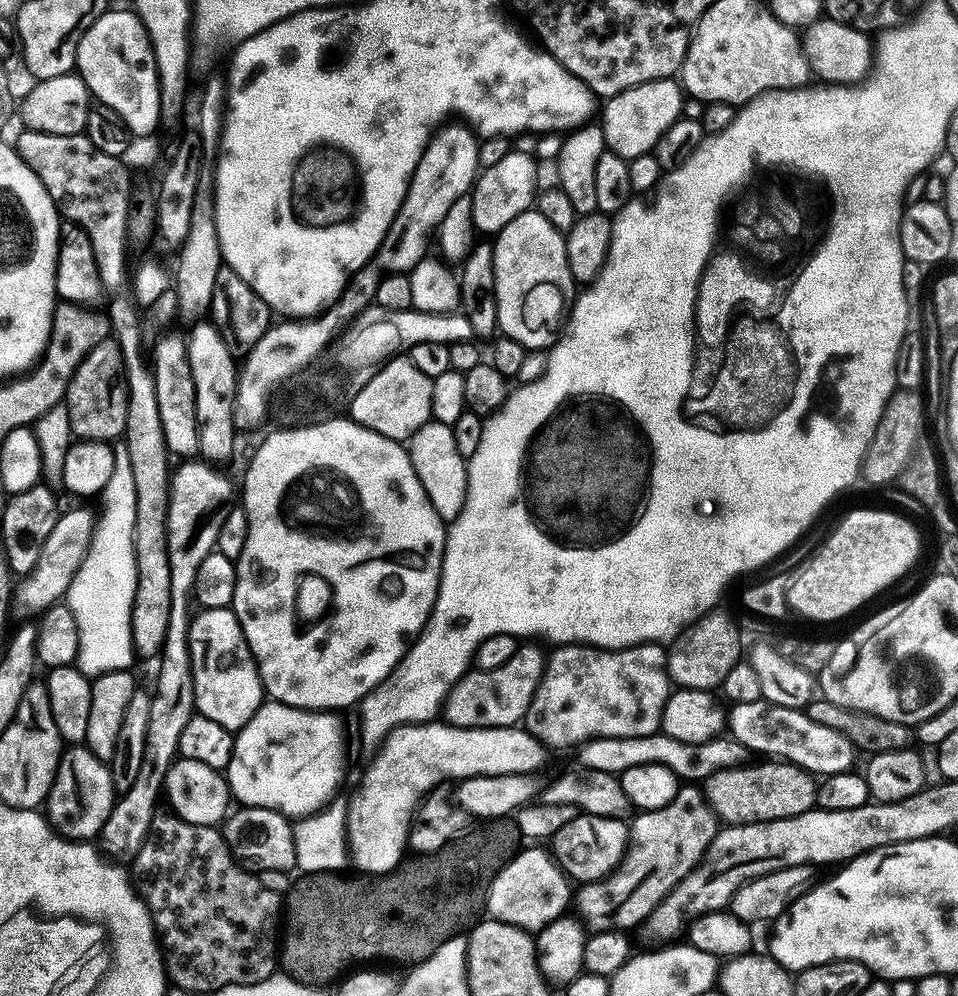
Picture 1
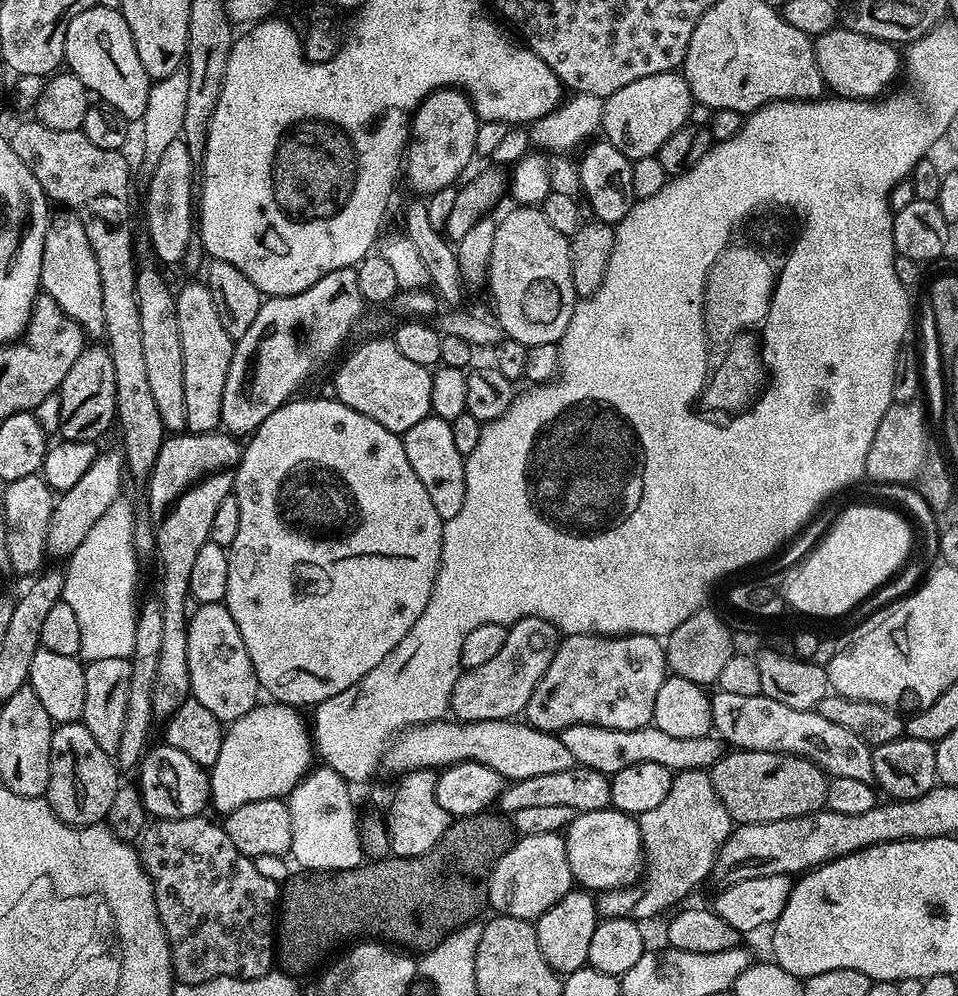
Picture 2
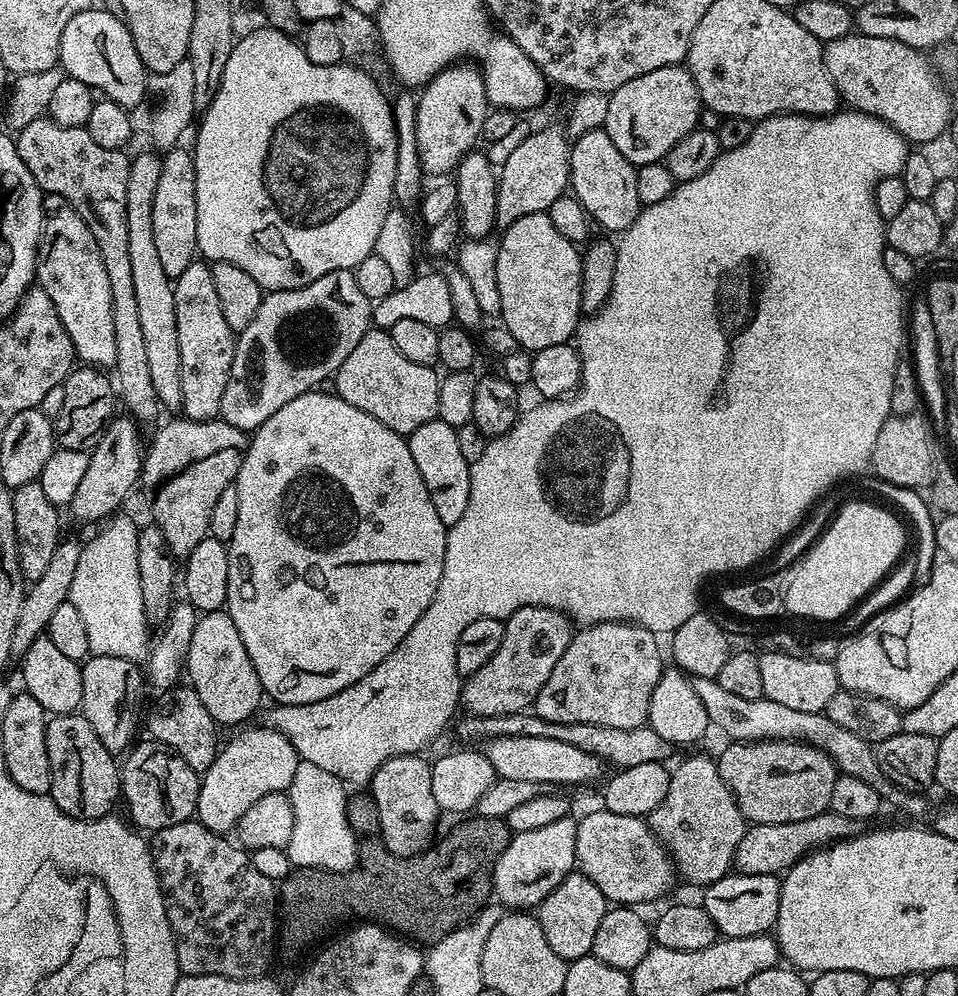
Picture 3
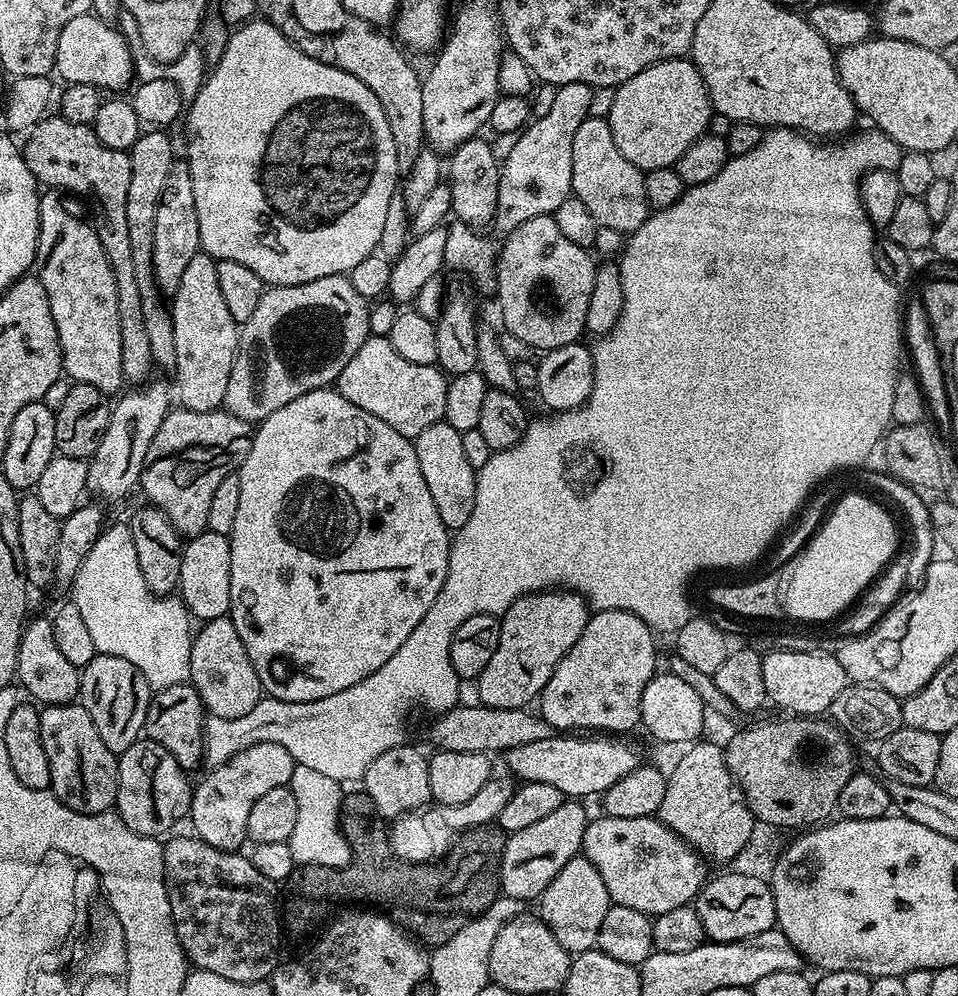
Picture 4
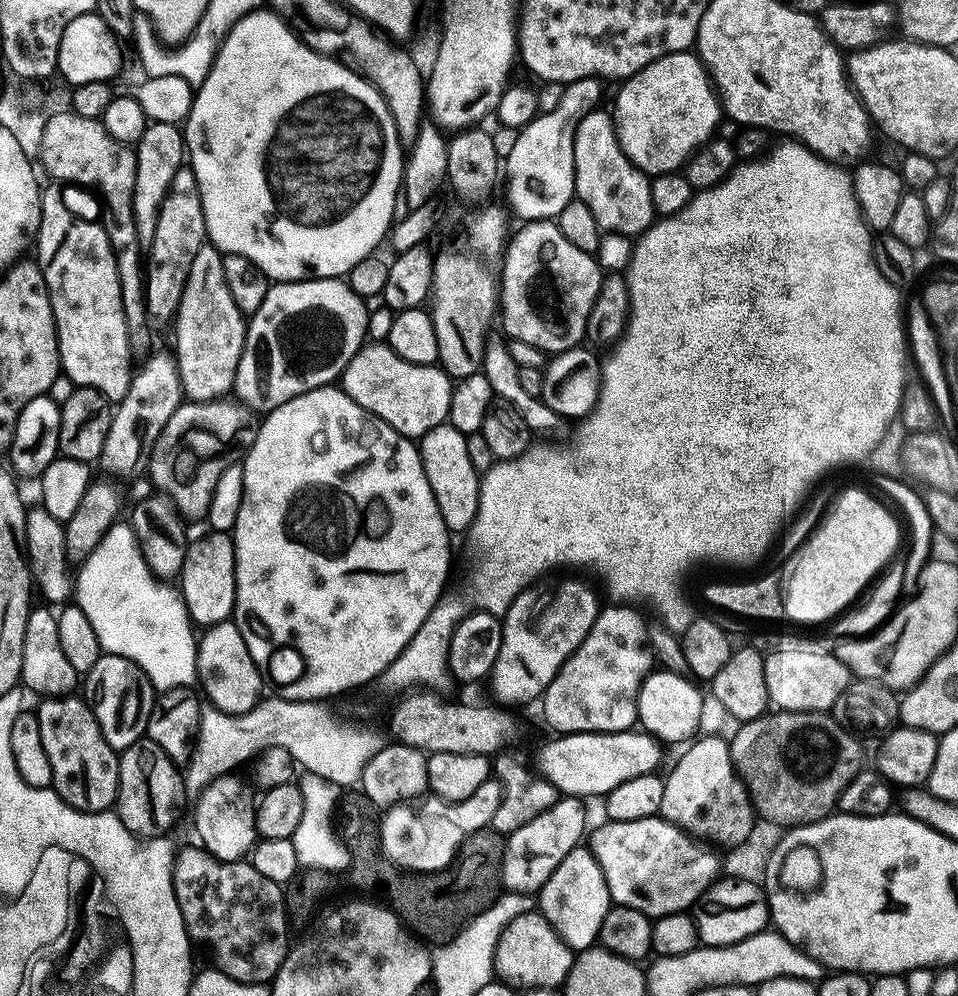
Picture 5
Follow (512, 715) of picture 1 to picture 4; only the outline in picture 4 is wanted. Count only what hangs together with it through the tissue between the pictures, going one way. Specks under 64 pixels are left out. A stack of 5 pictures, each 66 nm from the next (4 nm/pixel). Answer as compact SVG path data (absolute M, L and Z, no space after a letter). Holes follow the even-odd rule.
M575 590L531 592L529 596L518 598L509 608L503 609L498 650L494 650L494 658L486 662L486 670L482 670L474 681L476 692L480 695L479 703L486 708L522 708L531 705L531 700L533 703L543 692L546 682L550 682L550 674L554 674L558 662L562 662L570 646L578 642L589 615L589 605Z

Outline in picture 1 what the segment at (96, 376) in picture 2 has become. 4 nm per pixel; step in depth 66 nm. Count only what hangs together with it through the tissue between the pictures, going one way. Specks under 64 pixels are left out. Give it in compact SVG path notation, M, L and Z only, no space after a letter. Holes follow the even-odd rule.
M114 338L98 342L74 370L62 403L68 408L71 435L80 440L115 441L123 437L128 409L124 355Z

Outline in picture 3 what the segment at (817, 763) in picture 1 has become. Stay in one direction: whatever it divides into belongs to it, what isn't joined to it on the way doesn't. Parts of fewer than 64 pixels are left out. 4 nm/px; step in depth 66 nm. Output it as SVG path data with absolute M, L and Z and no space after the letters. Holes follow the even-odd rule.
M701 676L689 677L694 694L702 701L709 722L720 725L727 731L734 742L744 743L750 740L799 740L801 743L812 744L823 748L824 752L837 764L837 769L845 776L859 778L867 782L877 791L880 800L888 805L902 810L914 818L924 818L930 812L930 804L923 793L910 792L896 786L878 766L875 749L864 739L858 738L842 726L829 720L824 713L793 710L790 706L779 705L773 699L760 697L746 699L728 693L718 683L715 677L710 679Z

